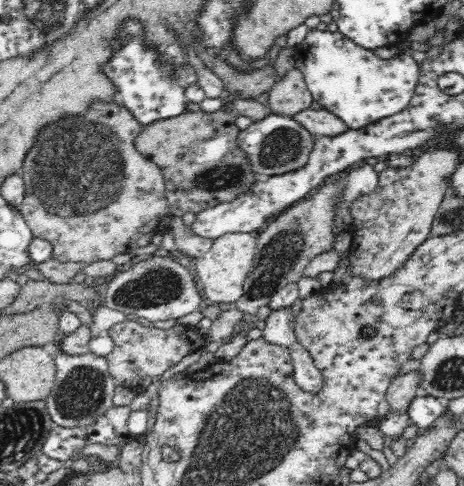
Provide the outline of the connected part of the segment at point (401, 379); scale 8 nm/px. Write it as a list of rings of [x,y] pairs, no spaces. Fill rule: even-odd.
[[[409,371],[407,374],[394,377],[385,396],[390,411],[404,413],[414,398],[424,395],[424,387],[420,387],[420,382],[422,375],[418,371]]]

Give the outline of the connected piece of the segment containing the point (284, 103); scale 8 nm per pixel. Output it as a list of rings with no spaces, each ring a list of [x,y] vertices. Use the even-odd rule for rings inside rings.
[[[296,67],[286,72],[286,75],[268,91],[268,111],[279,115],[294,115],[310,109],[313,96],[308,91],[302,72]]]

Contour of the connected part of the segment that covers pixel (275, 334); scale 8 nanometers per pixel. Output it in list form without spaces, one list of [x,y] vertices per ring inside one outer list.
[[[291,306],[272,310],[265,319],[265,323],[266,326],[262,335],[264,341],[280,346],[296,344],[295,315]]]

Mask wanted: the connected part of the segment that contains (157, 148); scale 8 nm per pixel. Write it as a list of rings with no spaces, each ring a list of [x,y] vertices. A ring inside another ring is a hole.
[[[225,108],[213,113],[188,111],[180,113],[176,118],[152,122],[150,126],[143,126],[144,130],[136,136],[136,149],[148,160],[155,162],[161,169],[165,180],[165,195],[168,208],[173,216],[184,216],[186,212],[198,214],[208,207],[218,206],[223,202],[232,202],[240,194],[248,192],[260,175],[252,171],[252,163],[248,161],[244,149],[238,146],[238,134],[241,131],[236,127],[236,117]]]

